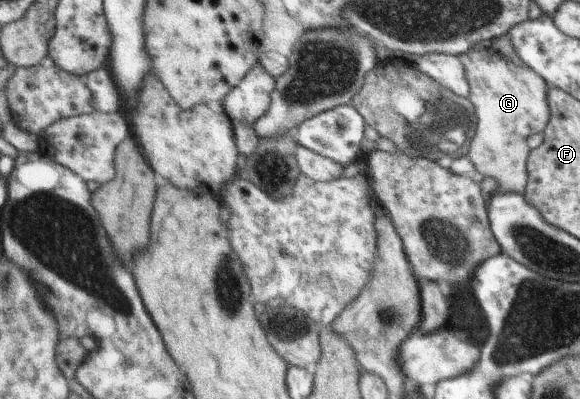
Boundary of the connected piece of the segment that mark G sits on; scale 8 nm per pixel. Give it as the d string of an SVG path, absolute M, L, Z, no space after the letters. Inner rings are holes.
M479 45L479 47L467 49L457 59L466 69L467 79L471 79L469 93L466 98L474 106L477 118L477 126L474 136L469 144L468 160L472 163L475 172L483 176L493 177L497 183L495 194L523 193L526 184L526 157L530 149L525 144L525 139L532 133L539 133L546 126L549 112L546 104L546 83L540 75L525 65L516 66L504 60L495 50Z

